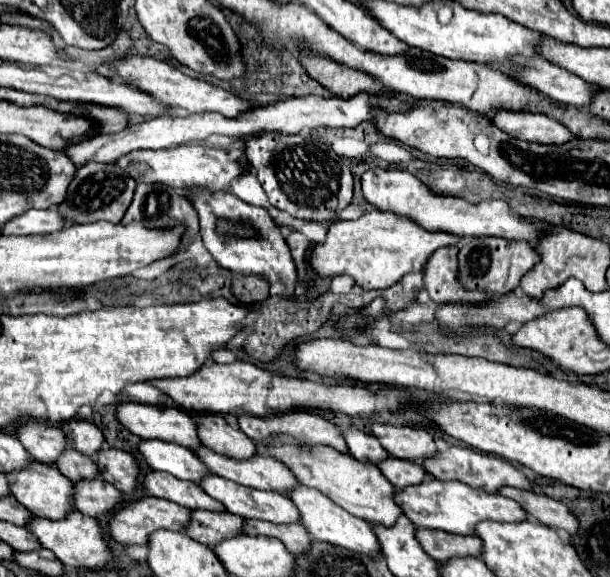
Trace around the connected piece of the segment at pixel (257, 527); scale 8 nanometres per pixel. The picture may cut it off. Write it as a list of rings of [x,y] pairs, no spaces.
[[[246,521],[242,525],[242,531],[246,535],[266,535],[266,537],[276,537],[284,543],[284,547],[294,553],[300,555],[304,551],[310,549],[310,535],[306,533],[306,529],[300,523],[266,523],[266,521]]]

